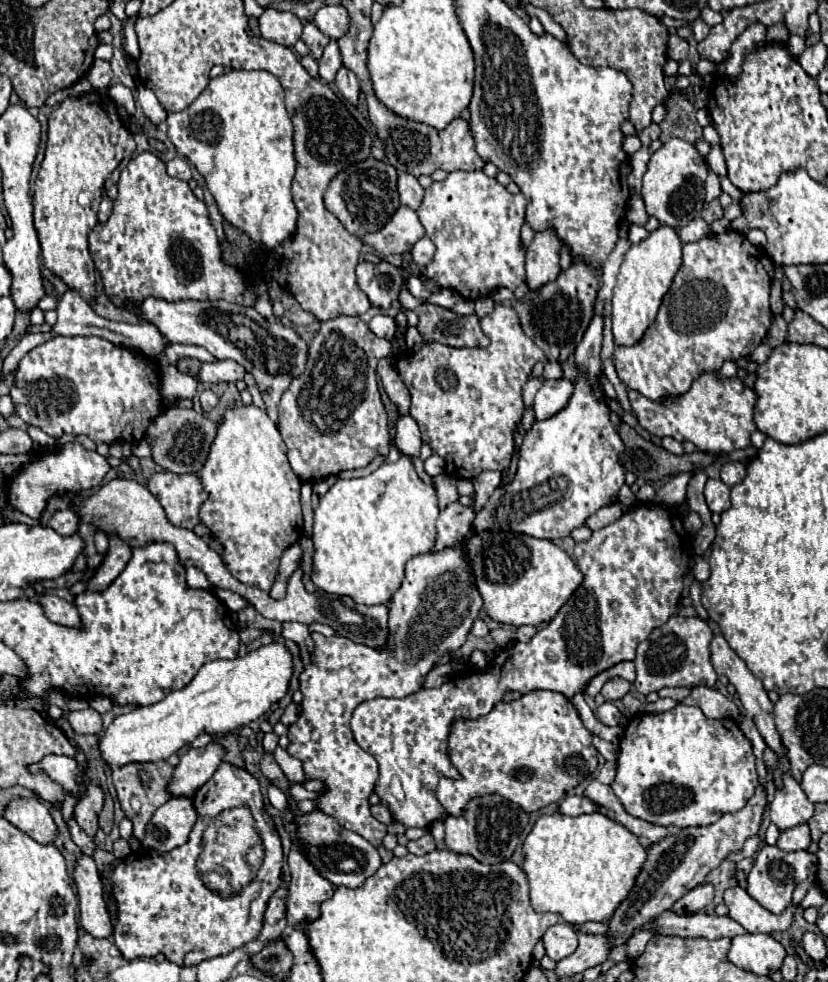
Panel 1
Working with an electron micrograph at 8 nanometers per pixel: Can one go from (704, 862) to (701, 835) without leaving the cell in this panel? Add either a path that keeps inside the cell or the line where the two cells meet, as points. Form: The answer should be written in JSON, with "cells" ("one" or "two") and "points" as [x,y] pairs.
{"cells":"one","points":[[708,849]]}

